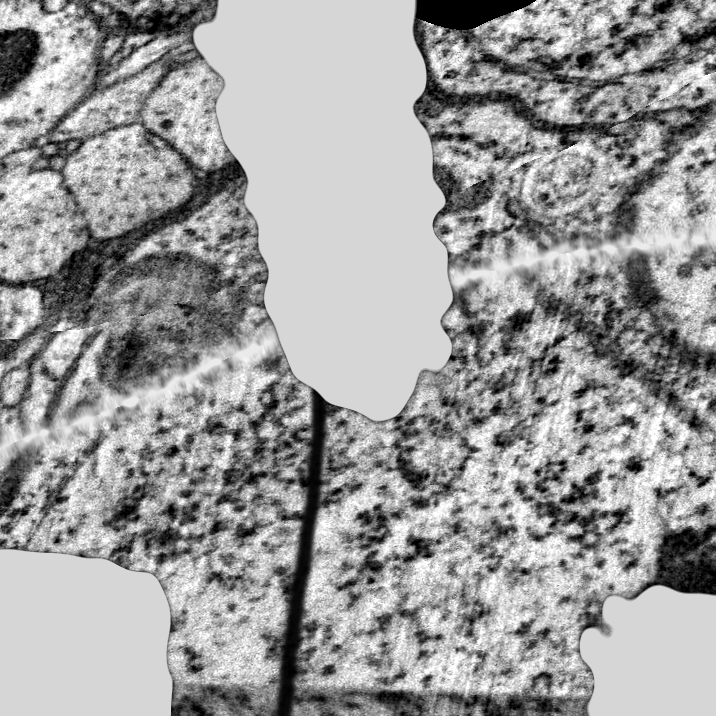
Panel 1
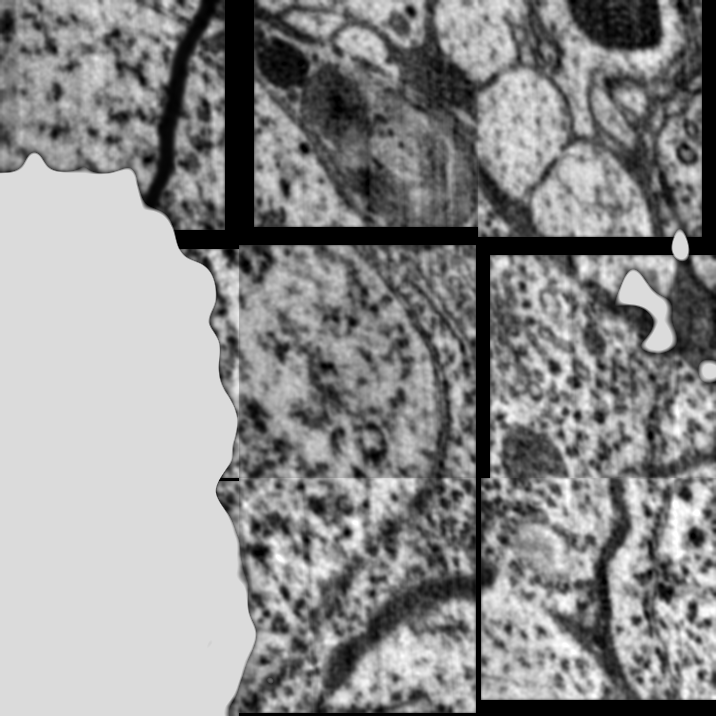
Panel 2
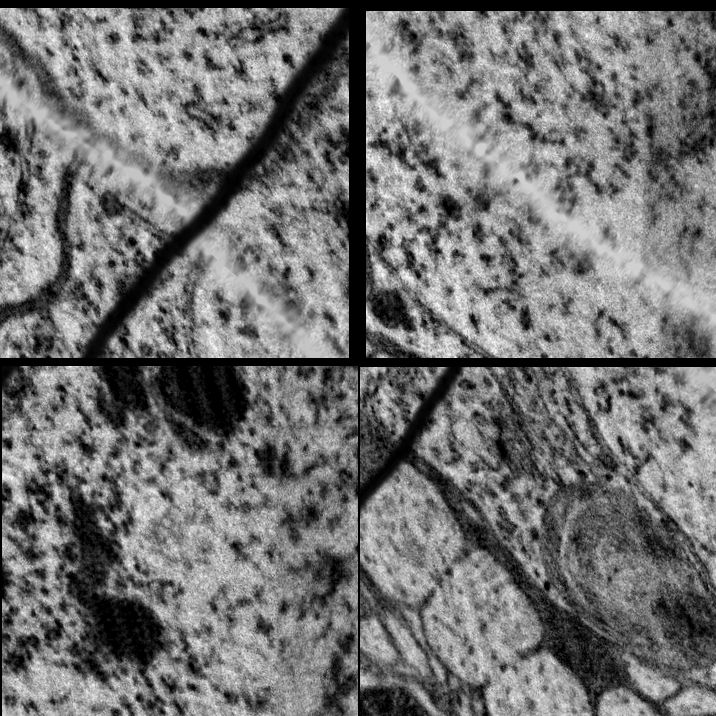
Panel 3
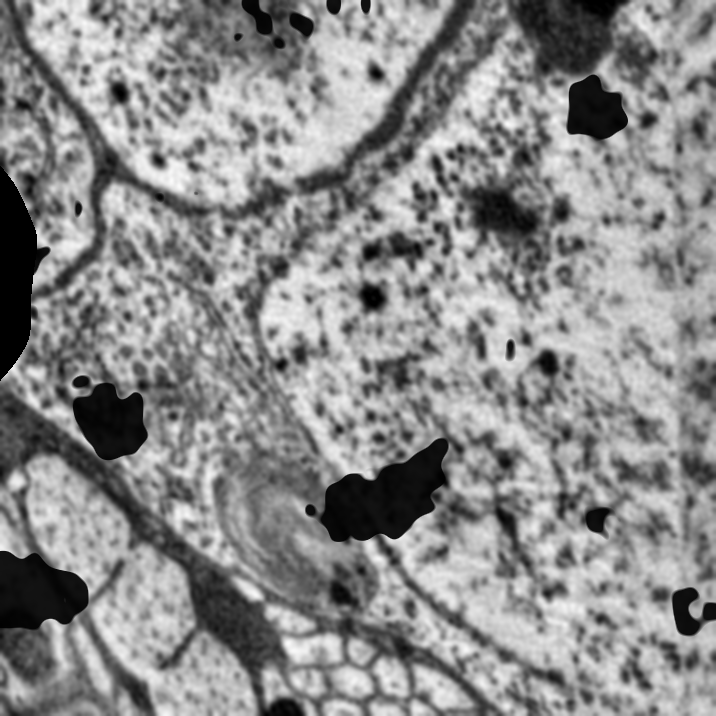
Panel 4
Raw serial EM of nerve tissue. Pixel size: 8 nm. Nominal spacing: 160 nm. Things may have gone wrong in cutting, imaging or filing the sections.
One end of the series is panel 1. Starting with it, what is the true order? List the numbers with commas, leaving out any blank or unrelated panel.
1, 2, 3, 4

